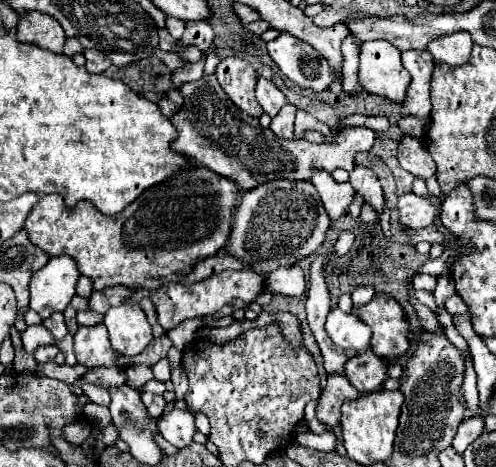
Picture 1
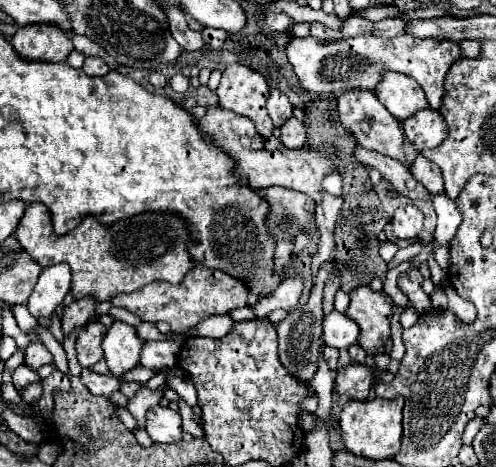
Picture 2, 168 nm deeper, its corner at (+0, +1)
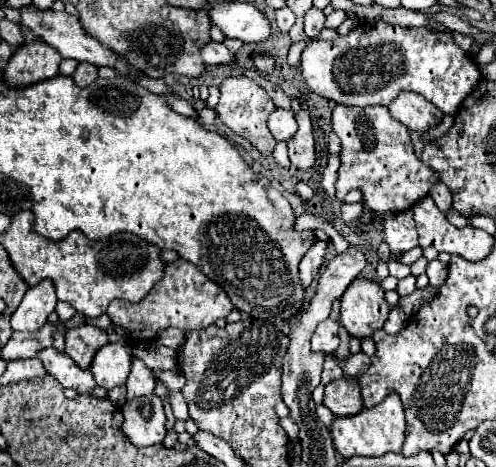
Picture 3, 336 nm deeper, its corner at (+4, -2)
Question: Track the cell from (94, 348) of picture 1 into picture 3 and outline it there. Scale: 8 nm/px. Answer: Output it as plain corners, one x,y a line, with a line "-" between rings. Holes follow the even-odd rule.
76,326
66,330
66,354
80,366
82,370
88,370
92,364
94,354
108,344
108,334
104,330
98,330
94,326

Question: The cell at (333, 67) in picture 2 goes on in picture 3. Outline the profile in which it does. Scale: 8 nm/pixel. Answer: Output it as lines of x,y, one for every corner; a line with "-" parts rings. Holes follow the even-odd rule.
382,20
376,22
360,22
350,34
340,36
338,40
324,42
324,40
312,40
304,52
302,52
302,64
300,72
308,84
308,88
336,104
346,106
388,106
400,92
416,92
436,104
444,114
456,114
460,104
476,84
480,82
480,70
474,64
466,52
458,48
452,34
434,32
428,28
404,28
404,26
392,26

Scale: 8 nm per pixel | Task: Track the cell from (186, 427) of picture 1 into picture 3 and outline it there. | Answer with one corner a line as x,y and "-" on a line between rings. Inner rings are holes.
156,394
134,398
122,406
124,438
136,446
162,444
166,436
164,402

